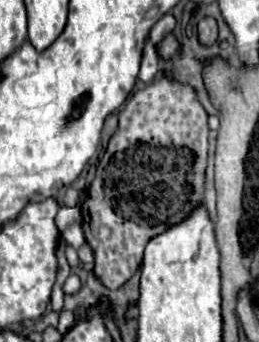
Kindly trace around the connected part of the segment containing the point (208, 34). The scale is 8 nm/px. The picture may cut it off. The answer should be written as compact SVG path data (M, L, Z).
M204 17L198 23L198 39L202 45L214 45L218 41L218 25L212 17Z

